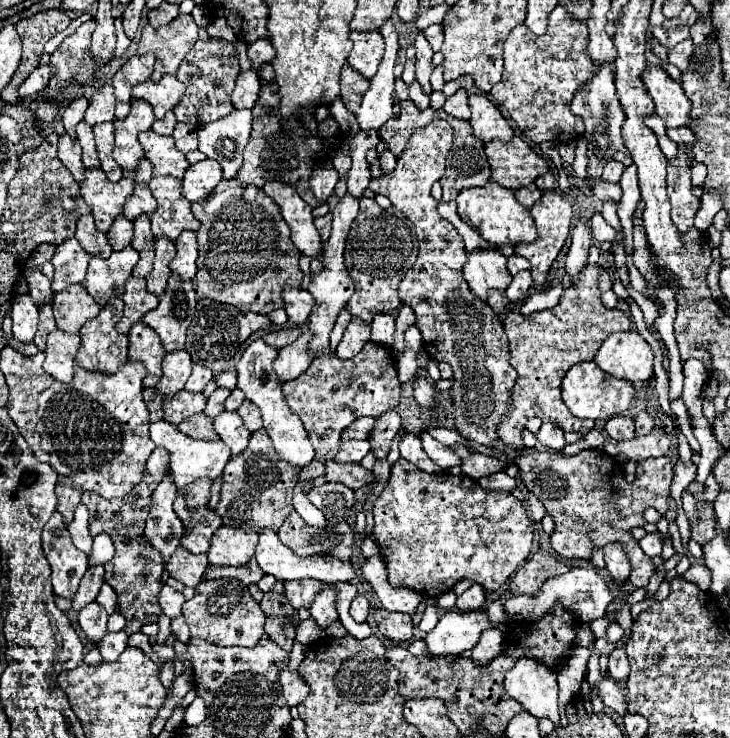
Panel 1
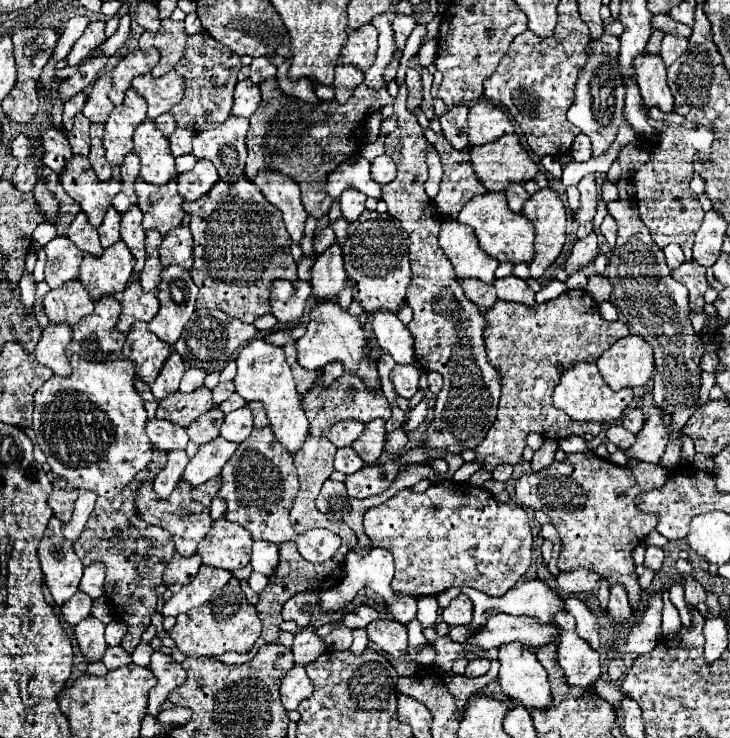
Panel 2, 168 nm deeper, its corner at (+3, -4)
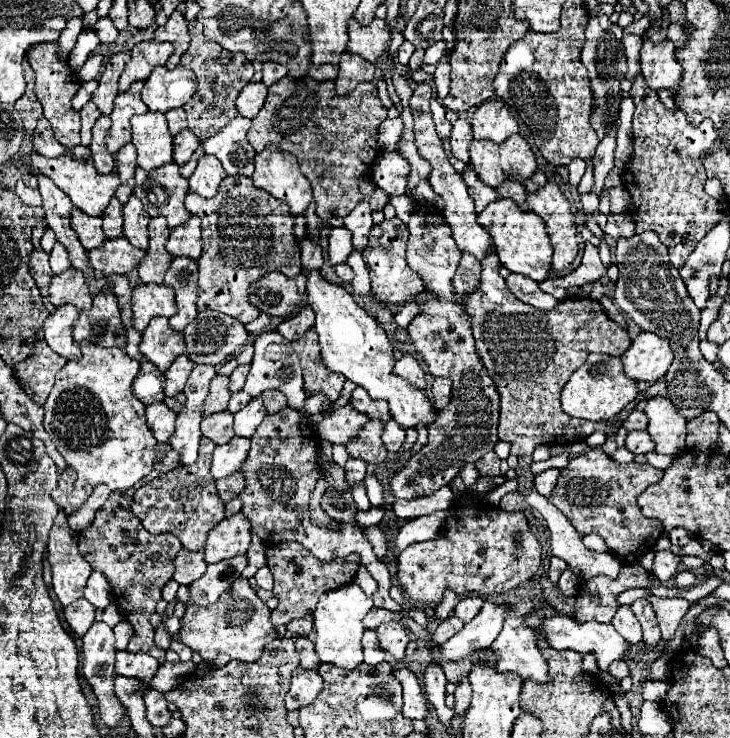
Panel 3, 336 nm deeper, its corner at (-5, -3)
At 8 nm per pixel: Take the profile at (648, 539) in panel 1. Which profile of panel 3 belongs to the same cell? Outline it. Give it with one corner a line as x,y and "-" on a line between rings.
658,551
656,559
654,559
652,575
658,581
668,581
668,579
672,579
676,575
678,563
680,563
680,559
672,551

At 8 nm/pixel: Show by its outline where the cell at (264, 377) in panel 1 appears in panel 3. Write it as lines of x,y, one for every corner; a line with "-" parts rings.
264,331
256,337
254,341
254,359
250,365
250,373
244,385
244,391
250,397
258,397
268,389
276,389
280,393
286,395
288,399
288,407
296,409
302,417
306,417
306,409
304,409
304,401
306,401
306,393
304,393
304,385
302,385
302,369
300,369
300,361
296,359
296,353
292,351
290,343
276,331

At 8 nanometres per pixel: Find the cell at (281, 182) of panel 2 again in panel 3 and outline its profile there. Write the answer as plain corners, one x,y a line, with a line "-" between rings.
266,147
254,159
256,171
252,175
256,187
268,191
272,197
290,205
294,217
304,217
312,203
312,189
308,179
300,173
300,165
288,153

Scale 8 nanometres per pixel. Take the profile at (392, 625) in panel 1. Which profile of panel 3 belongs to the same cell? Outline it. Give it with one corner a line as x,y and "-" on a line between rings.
390,621
390,623
384,623
376,629
378,633
378,639
380,639
380,647
384,651
388,651
394,659
402,659
404,657
404,651
406,651
406,645
408,645
408,633
404,629
404,625
400,621

